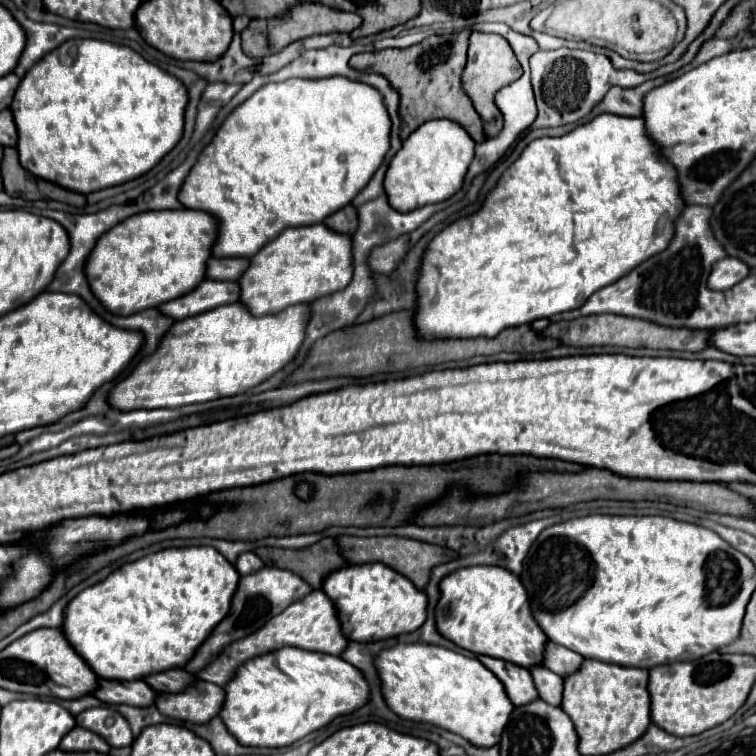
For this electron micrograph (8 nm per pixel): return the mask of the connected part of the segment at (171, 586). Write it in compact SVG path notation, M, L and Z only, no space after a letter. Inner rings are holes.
M212 546L168 548L148 554L132 564L124 564L106 580L80 592L66 608L64 634L92 670L106 680L142 680L160 670L184 668L184 662L196 654L196 646L212 634L212 626L228 614L238 580L236 566Z

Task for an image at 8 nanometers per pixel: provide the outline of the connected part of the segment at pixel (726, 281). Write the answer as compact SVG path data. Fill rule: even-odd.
M722 258L712 266L712 272L708 276L708 288L710 290L728 290L736 286L740 280L748 276L750 268L740 262L738 258Z

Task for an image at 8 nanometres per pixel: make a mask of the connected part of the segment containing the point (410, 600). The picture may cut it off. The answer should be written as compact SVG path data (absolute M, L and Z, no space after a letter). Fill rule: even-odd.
M380 562L362 566L354 564L346 566L344 570L336 570L328 576L328 580L324 580L322 590L336 604L344 634L356 642L378 642L408 634L412 630L418 630L426 618L426 594L408 582L406 576Z

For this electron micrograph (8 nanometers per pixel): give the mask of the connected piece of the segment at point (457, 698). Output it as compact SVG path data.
M400 644L380 652L376 668L382 678L384 698L400 718L444 728L478 748L490 748L500 742L514 704L504 684L478 658L432 644Z

